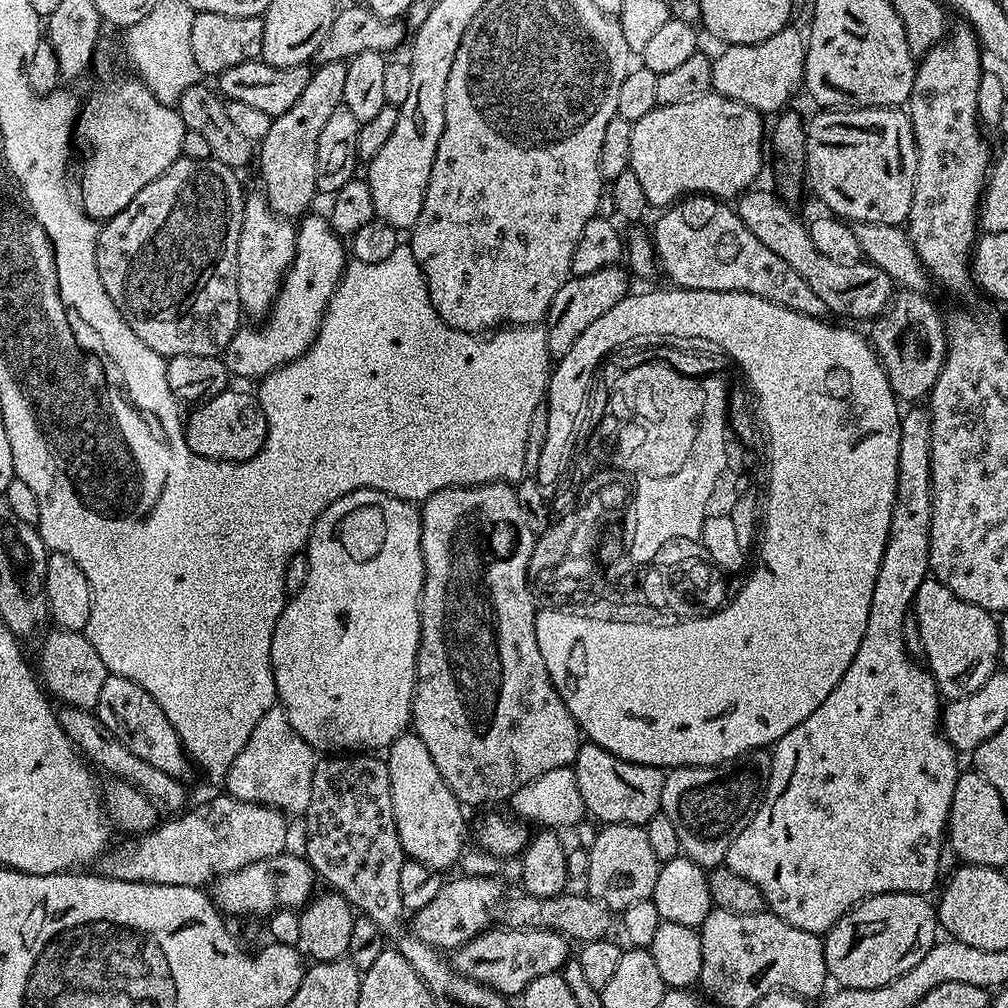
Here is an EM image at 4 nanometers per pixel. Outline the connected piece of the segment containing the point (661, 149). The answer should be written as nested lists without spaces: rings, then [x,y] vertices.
[[[705,94],[690,102],[661,104],[646,118],[635,121],[630,138],[630,170],[638,174],[642,182],[645,201],[656,210],[663,210],[669,204],[693,194],[715,196],[725,202],[739,198],[753,187],[760,176],[760,167],[764,164],[766,152],[765,117],[737,100],[725,96]]]

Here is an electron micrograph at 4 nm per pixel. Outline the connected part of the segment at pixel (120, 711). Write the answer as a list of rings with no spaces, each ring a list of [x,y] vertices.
[[[109,674],[106,682],[102,682],[102,694],[98,694],[94,711],[126,747],[142,758],[142,762],[150,762],[150,766],[162,770],[162,774],[170,774],[170,778],[181,782],[188,782],[191,778],[194,764],[184,750],[184,743],[178,738],[162,706],[158,706],[158,702],[154,702],[138,682]]]

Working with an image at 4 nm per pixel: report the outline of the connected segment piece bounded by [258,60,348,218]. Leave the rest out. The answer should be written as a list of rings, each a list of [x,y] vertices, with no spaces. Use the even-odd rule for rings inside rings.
[[[343,60],[326,62],[313,71],[306,90],[298,97],[298,102],[286,110],[286,114],[275,117],[266,130],[264,139],[258,144],[258,164],[260,160],[260,180],[264,197],[277,216],[300,218],[309,211],[312,199],[318,196],[316,190],[316,155],[318,154],[318,134],[326,126],[326,118],[341,108],[346,90],[347,63]]]

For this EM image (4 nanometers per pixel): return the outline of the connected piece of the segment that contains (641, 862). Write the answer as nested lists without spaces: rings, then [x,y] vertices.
[[[605,824],[599,830],[601,832],[593,838],[592,845],[588,848],[587,895],[602,902],[609,910],[623,910],[634,906],[634,902],[649,899],[654,890],[654,882],[658,882],[661,861],[656,859],[654,850],[650,847],[647,827],[639,824]]]

